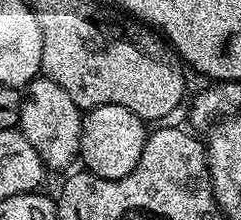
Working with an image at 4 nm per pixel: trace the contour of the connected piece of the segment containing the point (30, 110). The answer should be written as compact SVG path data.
M46 78L32 80L22 93L22 98L23 105L17 127L29 146L37 150L47 169L70 169L70 164L76 163L79 154L79 135L83 129L84 113L75 105L73 98L69 98L69 94L65 94L65 90L57 86L57 82Z

